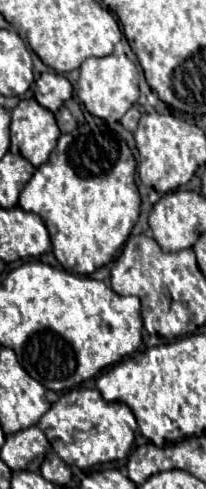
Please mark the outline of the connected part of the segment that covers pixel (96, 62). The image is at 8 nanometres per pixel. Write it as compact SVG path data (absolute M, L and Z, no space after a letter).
M109 54L105 58L87 58L81 64L81 76L77 82L77 96L89 114L103 118L106 123L119 122L123 114L137 102L137 66L125 54Z

